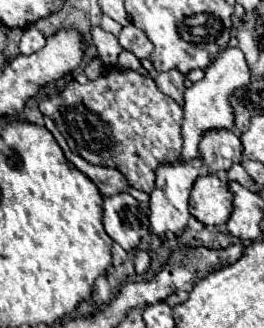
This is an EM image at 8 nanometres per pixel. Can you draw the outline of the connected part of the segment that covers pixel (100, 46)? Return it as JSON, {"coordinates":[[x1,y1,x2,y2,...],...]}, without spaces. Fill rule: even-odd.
{"coordinates":[[99,26,91,28,91,40,93,40,93,44,95,44,101,60,107,66,117,66,117,56,123,52,119,40,113,34,109,34,103,28,99,28]]}

